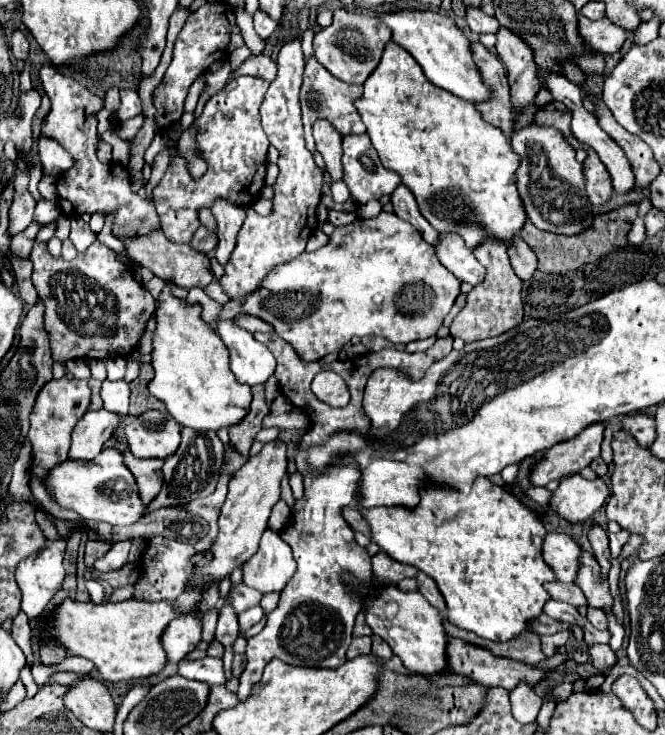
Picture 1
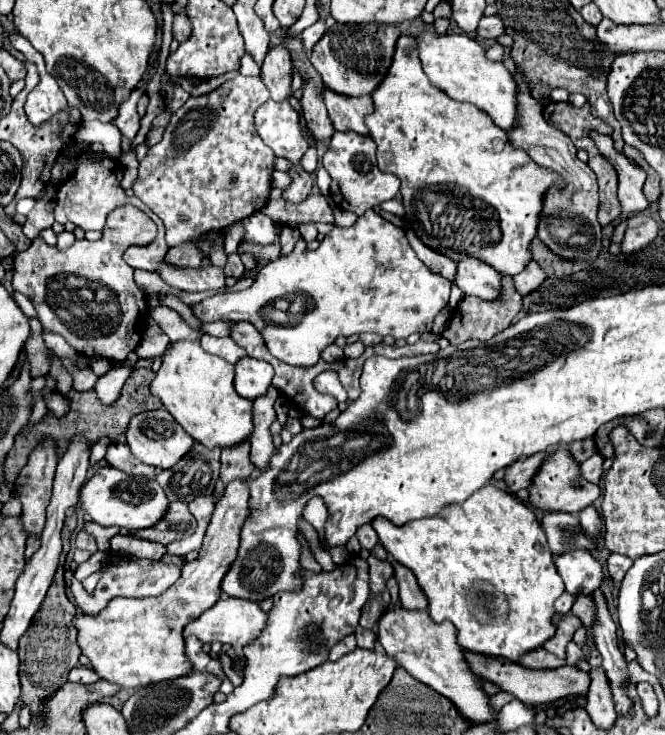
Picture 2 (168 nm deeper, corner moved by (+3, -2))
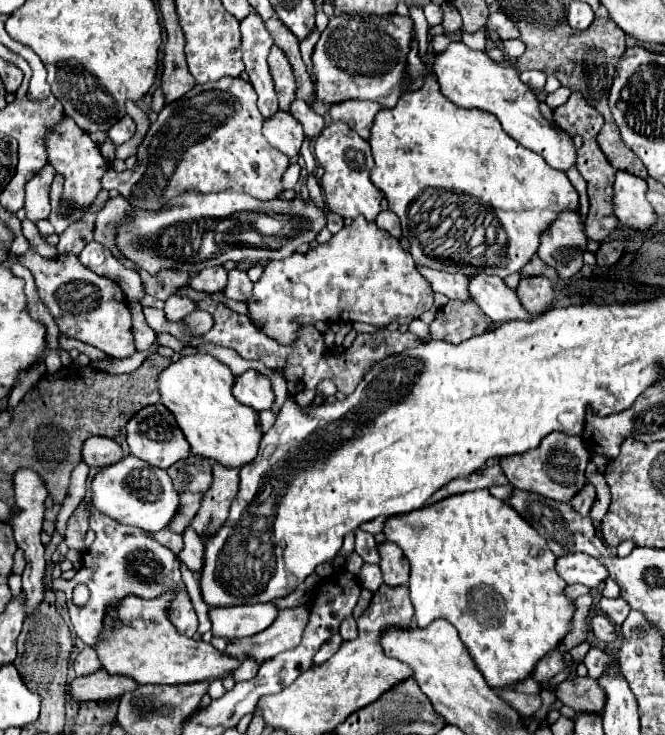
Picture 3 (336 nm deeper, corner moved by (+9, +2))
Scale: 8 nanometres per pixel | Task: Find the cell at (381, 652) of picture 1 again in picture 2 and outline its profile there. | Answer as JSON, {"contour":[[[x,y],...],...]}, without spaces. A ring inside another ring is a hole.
{"contour":[[[358,626],[358,630],[354,632],[356,634],[356,642],[360,648],[372,648],[374,646],[374,640],[376,640],[376,634],[372,630],[366,630],[362,626]]]}

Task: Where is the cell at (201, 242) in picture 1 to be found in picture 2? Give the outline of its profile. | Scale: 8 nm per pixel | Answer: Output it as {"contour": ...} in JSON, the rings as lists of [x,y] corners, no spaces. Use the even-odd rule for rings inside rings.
{"contour":[[[184,242],[182,246],[172,246],[168,250],[164,262],[174,268],[198,268],[198,266],[202,266],[202,260],[204,260],[204,256],[198,252],[200,250],[194,244]]]}

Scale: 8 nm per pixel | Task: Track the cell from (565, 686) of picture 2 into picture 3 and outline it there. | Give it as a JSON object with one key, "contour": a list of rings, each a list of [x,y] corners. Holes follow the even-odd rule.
{"contour":[[[588,676],[564,680],[552,688],[554,696],[576,712],[600,712],[604,706],[604,692]]]}

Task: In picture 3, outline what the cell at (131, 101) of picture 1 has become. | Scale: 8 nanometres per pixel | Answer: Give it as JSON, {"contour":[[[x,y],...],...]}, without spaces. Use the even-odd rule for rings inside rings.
{"contour":[[[124,116],[124,118],[120,118],[120,120],[108,130],[108,138],[110,138],[116,146],[120,146],[120,144],[124,144],[126,140],[130,140],[135,131],[136,124],[134,120],[132,120],[130,116]]]}

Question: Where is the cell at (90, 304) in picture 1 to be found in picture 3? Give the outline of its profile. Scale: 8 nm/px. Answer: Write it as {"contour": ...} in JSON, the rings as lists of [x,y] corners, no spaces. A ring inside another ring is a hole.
{"contour":[[[30,248],[16,260],[32,272],[38,296],[54,316],[64,336],[96,346],[114,358],[126,358],[136,352],[132,338],[132,314],[122,288],[114,280],[94,274],[80,262],[76,254],[58,254],[56,258],[44,258],[34,248]]]}

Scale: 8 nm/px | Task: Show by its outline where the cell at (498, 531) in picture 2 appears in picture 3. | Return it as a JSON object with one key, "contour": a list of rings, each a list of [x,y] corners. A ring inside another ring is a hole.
{"contour":[[[474,490],[474,492],[454,494],[454,496],[442,498],[442,500],[434,502],[434,504],[424,506],[424,510],[414,510],[412,514],[398,514],[396,518],[388,518],[386,524],[384,524],[384,536],[386,536],[388,542],[398,544],[402,548],[404,556],[410,562],[410,584],[408,584],[408,588],[410,588],[410,598],[412,598],[414,610],[416,610],[416,624],[420,628],[424,628],[424,626],[428,626],[432,622],[432,618],[448,620],[458,630],[460,640],[468,648],[474,664],[478,666],[478,670],[484,674],[486,682],[492,688],[506,688],[506,686],[516,684],[518,680],[524,680],[526,676],[530,676],[534,666],[536,666],[536,662],[546,652],[556,648],[558,642],[564,638],[564,634],[570,630],[570,620],[572,620],[572,614],[574,614],[574,604],[572,604],[572,600],[568,600],[564,596],[566,584],[564,584],[564,580],[554,570],[556,556],[552,554],[552,550],[548,550],[544,538],[540,538],[540,534],[536,534],[536,530],[532,526],[528,526],[528,522],[524,522],[524,518],[512,506],[508,506],[506,502],[494,498],[488,490]]]}

